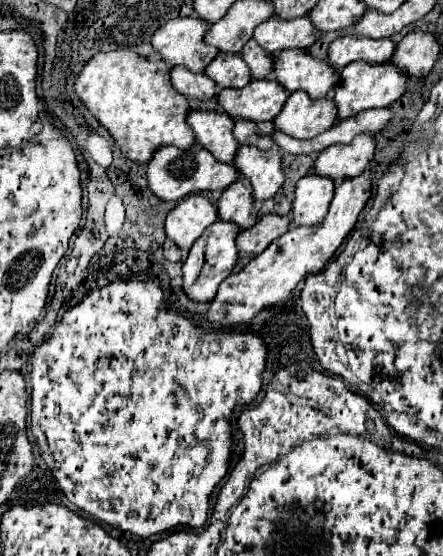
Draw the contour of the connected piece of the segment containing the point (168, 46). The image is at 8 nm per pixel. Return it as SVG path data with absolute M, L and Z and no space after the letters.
M195 16L169 20L163 28L159 28L159 32L155 32L155 36L151 38L151 44L161 54L163 62L167 62L171 66L185 66L191 72L203 72L205 66L219 54L219 50L203 44L203 36L205 36L207 28L209 26Z

